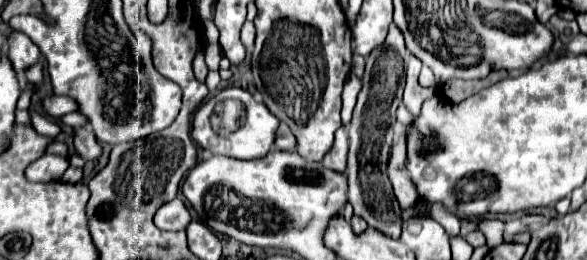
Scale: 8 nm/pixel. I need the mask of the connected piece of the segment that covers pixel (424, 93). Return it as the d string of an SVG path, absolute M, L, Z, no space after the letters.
M410 54L408 58L408 68L406 68L406 88L404 88L404 106L416 116L420 116L422 104L432 98L436 94L434 88L424 88L418 84L418 76L420 76L420 68L422 62L418 58L414 58L414 54Z

